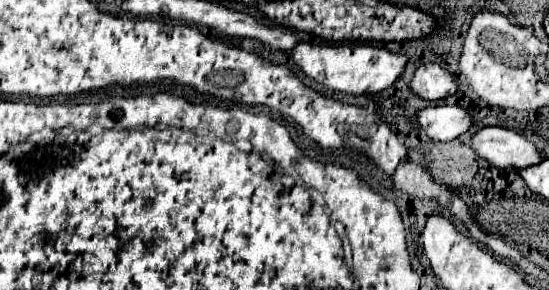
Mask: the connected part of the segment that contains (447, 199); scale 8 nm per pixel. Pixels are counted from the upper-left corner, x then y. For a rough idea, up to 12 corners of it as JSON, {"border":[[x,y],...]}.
{"border":[[411,160],[395,170],[395,188],[449,206],[457,194]]}

